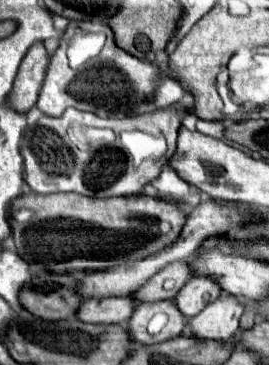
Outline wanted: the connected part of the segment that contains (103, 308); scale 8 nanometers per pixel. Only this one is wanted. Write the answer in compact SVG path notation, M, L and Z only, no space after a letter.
M134 293L124 297L86 299L78 309L78 319L84 323L118 323L126 327L136 305L138 301Z

